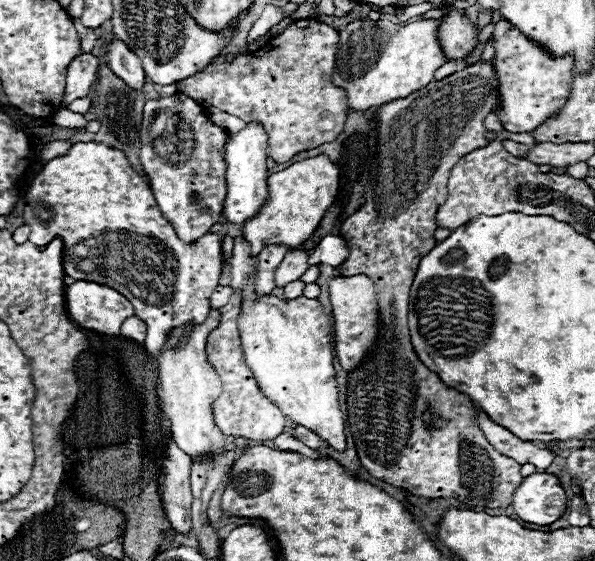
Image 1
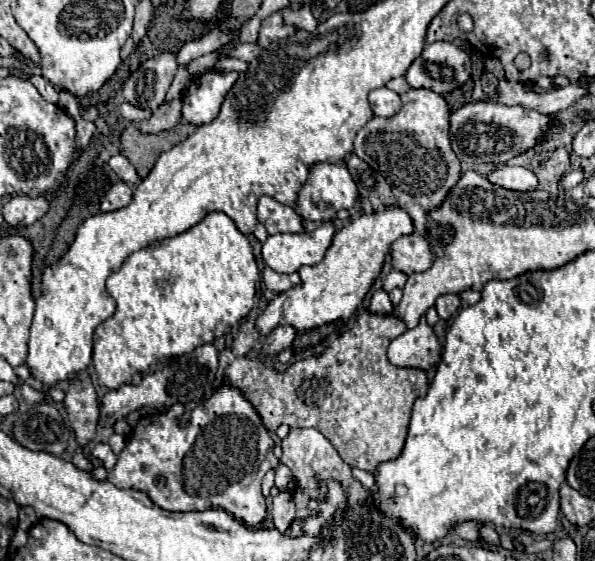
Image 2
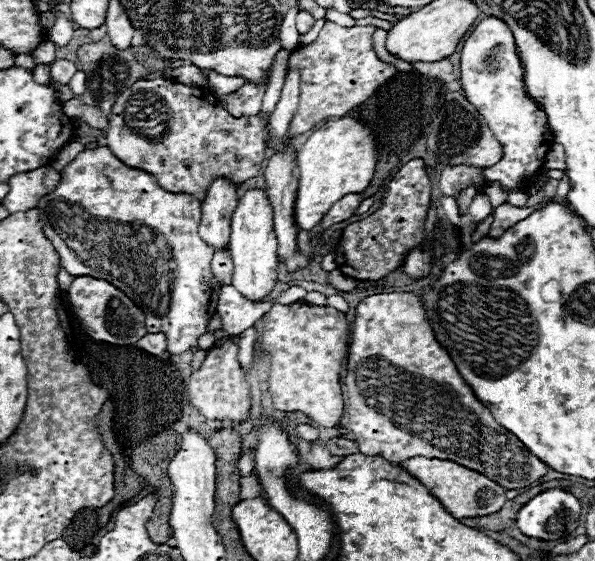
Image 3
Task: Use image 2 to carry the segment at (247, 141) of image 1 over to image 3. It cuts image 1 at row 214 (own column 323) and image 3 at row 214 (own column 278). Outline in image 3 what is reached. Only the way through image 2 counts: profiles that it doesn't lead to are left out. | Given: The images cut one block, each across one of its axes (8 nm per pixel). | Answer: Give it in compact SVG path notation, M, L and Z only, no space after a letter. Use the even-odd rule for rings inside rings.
M246 190L232 216L230 252L234 262L232 286L252 302L262 302L274 288L278 276L278 242L272 228L272 206L266 190Z

